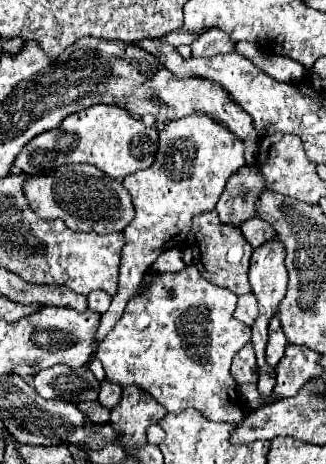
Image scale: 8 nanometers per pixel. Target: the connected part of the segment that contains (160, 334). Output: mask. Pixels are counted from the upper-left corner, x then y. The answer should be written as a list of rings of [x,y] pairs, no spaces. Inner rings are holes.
[[[195,265],[177,273],[159,273],[143,295],[127,303],[123,317],[99,343],[95,357],[103,363],[109,381],[145,389],[169,413],[193,407],[207,421],[239,425],[249,411],[239,403],[229,367],[233,355],[251,341],[251,327],[233,319],[235,303],[235,293],[211,285]]]

